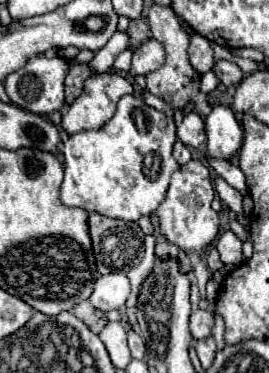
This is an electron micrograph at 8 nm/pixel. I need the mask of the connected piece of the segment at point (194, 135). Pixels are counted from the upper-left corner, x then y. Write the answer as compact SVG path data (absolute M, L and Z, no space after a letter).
M194 111L186 113L182 125L178 127L178 139L188 147L200 147L206 141L206 131L204 131L202 117L196 115Z

